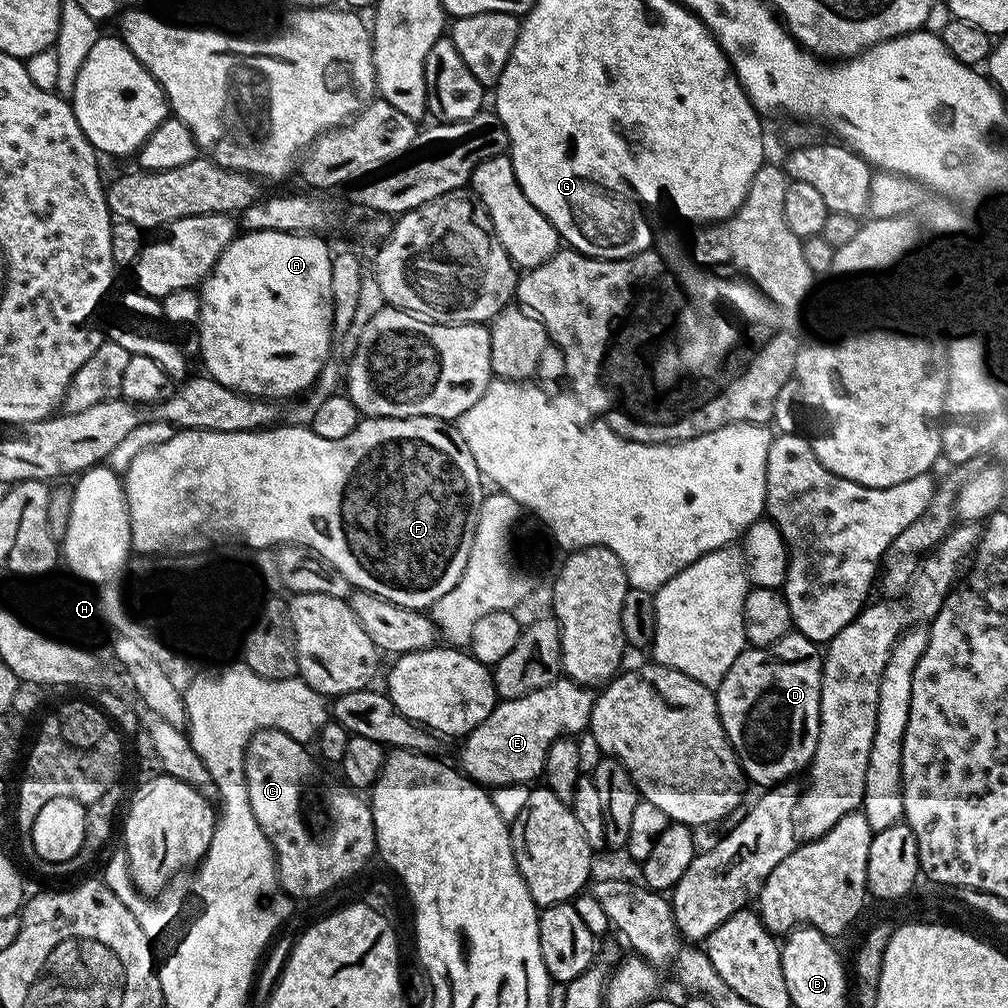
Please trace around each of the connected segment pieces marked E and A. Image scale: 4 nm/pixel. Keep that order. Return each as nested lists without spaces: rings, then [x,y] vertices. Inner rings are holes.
[[[562,676],[522,697],[499,701],[485,722],[463,739],[459,769],[469,779],[487,788],[537,781],[543,775],[552,741],[562,735],[576,736],[589,727],[595,697],[591,687]]]
[[[245,231],[237,235],[235,240],[226,246],[226,250],[218,258],[213,266],[211,274],[204,283],[199,285],[200,294],[200,350],[199,355],[204,356],[204,364],[207,375],[213,376],[222,386],[233,388],[244,396],[259,396],[273,402],[283,401],[283,396],[299,397],[307,393],[316,383],[322,366],[330,359],[328,352],[332,348],[334,333],[332,331],[332,295],[330,294],[330,266],[332,265],[333,253],[328,252],[326,245],[320,241],[321,237],[316,234],[301,234],[298,232],[265,232]]]

